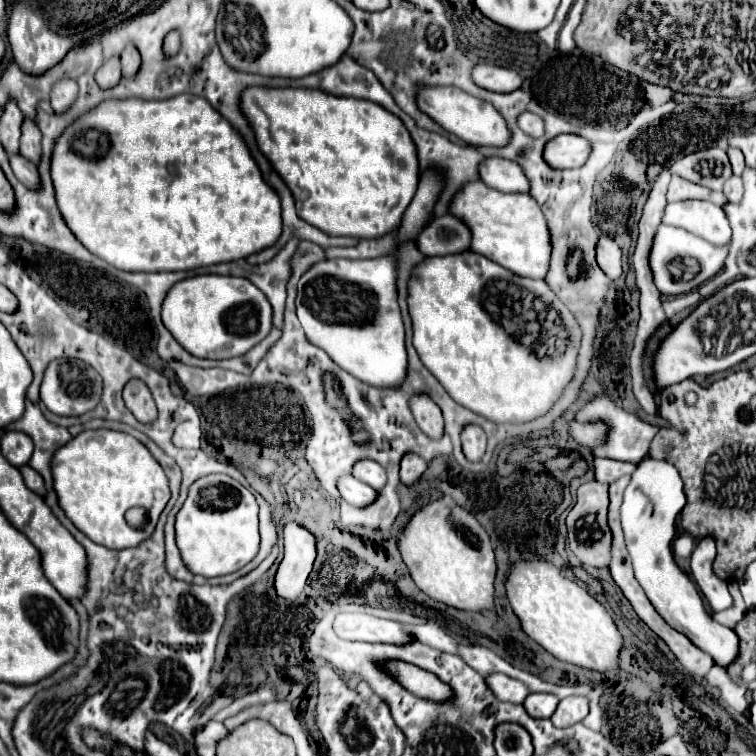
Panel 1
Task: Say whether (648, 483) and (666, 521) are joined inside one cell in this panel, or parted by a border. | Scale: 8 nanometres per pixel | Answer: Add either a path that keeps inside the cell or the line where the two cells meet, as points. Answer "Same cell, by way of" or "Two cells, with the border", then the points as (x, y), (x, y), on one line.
Same cell, by way of (660, 502)

